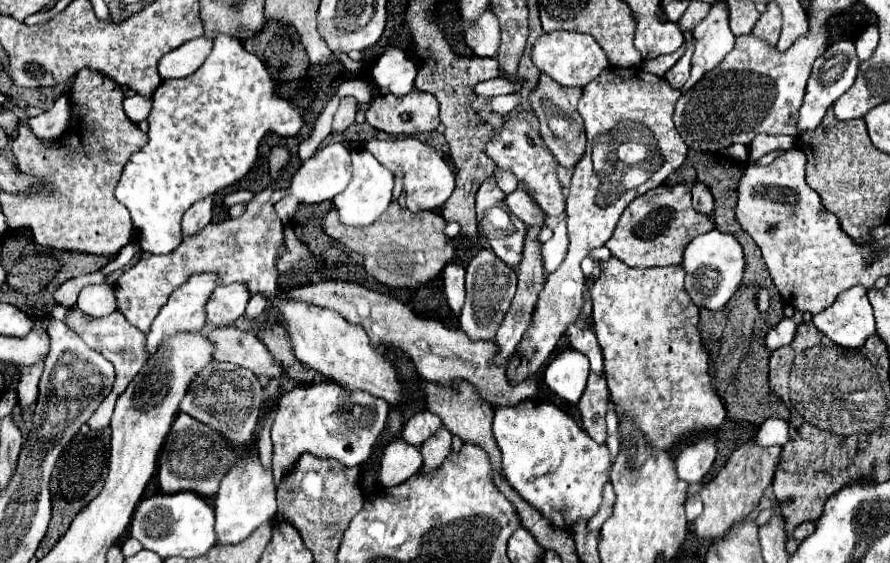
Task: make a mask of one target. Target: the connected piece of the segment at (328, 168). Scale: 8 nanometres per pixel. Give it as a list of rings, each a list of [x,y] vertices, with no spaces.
[[[341,143],[327,145],[319,149],[311,159],[307,159],[291,177],[291,185],[287,189],[287,195],[275,203],[275,211],[281,217],[283,223],[289,223],[291,217],[297,211],[297,205],[301,203],[323,203],[331,201],[337,193],[341,193],[351,179],[351,157],[349,151]]]

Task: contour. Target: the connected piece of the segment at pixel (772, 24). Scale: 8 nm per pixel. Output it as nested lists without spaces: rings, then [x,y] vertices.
[[[771,1],[767,5],[767,11],[761,15],[761,19],[757,21],[757,27],[753,29],[753,35],[755,37],[761,37],[763,41],[767,41],[771,47],[777,45],[777,39],[779,39],[779,33],[781,33],[781,11],[779,7]]]

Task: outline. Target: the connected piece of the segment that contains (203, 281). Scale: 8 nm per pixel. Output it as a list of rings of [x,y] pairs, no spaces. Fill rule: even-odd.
[[[193,275],[185,285],[181,285],[167,301],[167,305],[159,311],[155,317],[149,333],[147,333],[147,355],[153,357],[157,353],[157,347],[171,335],[175,333],[195,333],[205,327],[205,299],[209,299],[213,287],[217,285],[217,275]]]

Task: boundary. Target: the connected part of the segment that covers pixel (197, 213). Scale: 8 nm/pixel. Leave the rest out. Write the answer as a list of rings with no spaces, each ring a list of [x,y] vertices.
[[[213,195],[199,199],[193,207],[189,207],[183,215],[183,237],[195,235],[205,225],[211,223],[213,217]]]

